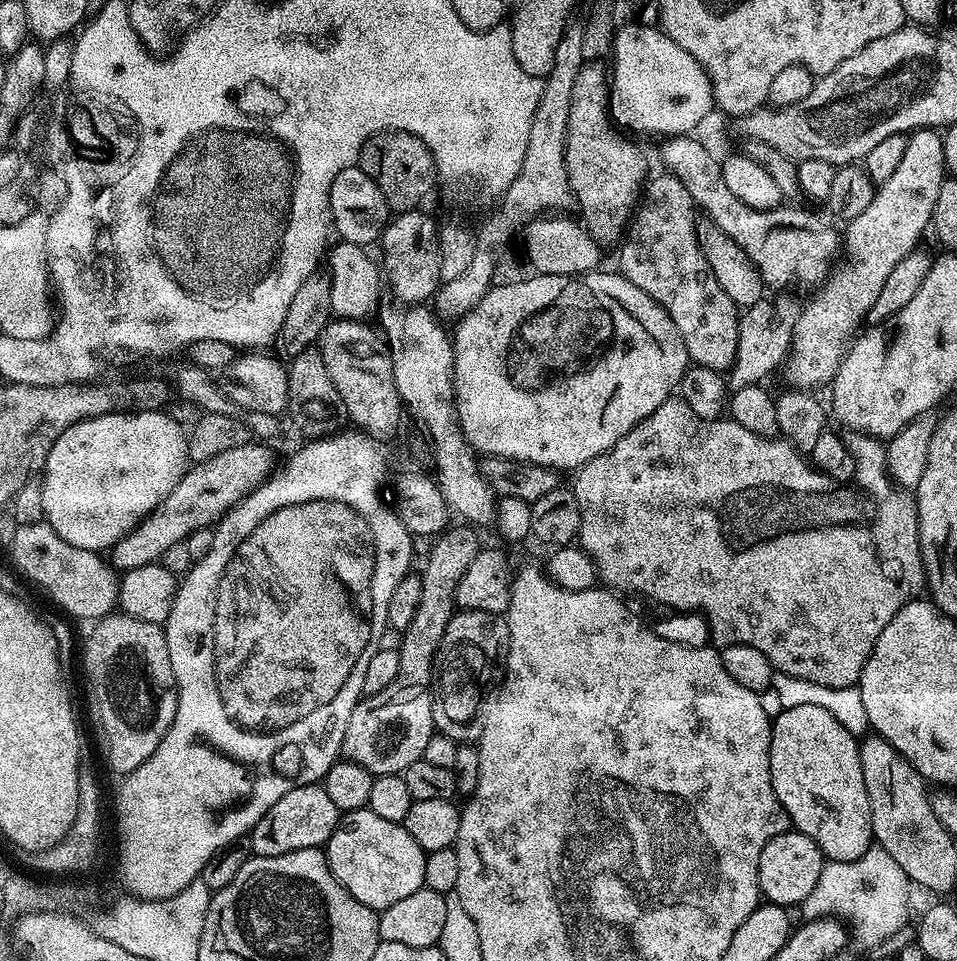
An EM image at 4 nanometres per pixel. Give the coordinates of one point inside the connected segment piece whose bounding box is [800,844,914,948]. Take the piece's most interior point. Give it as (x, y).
(873, 891)

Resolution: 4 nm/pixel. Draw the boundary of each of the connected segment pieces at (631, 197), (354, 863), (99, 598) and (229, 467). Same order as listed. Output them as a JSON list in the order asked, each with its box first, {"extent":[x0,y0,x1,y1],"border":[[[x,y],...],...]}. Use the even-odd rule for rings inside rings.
[{"extent":[564,62,648,244],"border":[[[598,62],[585,63],[580,68],[574,85],[571,86],[570,117],[567,119],[566,150],[564,151],[568,185],[575,205],[584,214],[582,222],[585,228],[601,244],[619,241],[623,237],[648,178],[648,173],[646,174],[648,164],[639,148],[622,138],[620,136],[622,134],[612,125],[609,116],[609,94],[610,80],[605,65],[603,68]]]},{"extent":[326,806,429,910],"border":[[[367,806],[341,815],[336,831],[328,839],[326,855],[330,870],[337,882],[354,898],[358,898],[358,902],[377,910],[394,906],[394,902],[407,898],[409,894],[414,894],[414,890],[425,887],[426,884],[424,875],[428,872],[429,857],[422,850],[422,846],[418,846],[418,842],[410,838],[403,824],[381,818],[379,814],[371,812]]]},{"extent":[12,523,120,622],"border":[[[46,523],[22,524],[15,529],[17,532],[12,536],[12,560],[37,584],[40,588],[48,591],[48,596],[64,612],[77,616],[80,620],[92,620],[99,622],[109,615],[117,607],[120,586],[118,576],[107,563],[99,559],[97,553],[90,550],[82,550],[78,546],[70,546],[70,542],[63,540],[59,534]]]},{"extent":[111,442,274,574],"border":[[[249,442],[236,446],[234,450],[226,450],[226,454],[218,454],[218,458],[207,460],[205,464],[189,467],[178,486],[174,486],[174,490],[158,502],[156,509],[112,545],[111,567],[123,574],[138,566],[160,562],[170,546],[184,542],[192,532],[212,528],[239,500],[243,500],[272,474],[274,463],[268,447],[264,442]]]}]

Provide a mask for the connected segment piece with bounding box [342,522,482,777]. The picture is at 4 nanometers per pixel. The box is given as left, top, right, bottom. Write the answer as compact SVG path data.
M456 522L444 529L439 536L431 541L432 549L428 552L428 561L424 564L424 572L419 573L422 582L422 602L418 602L418 611L414 614L414 622L402 634L404 640L398 644L400 653L400 665L398 666L398 678L373 696L364 696L354 706L350 714L350 722L346 722L346 734L344 735L343 755L371 772L373 777L398 776L414 762L424 759L426 742L434 734L432 727L432 678L436 662L436 651L442 642L442 634L454 615L454 597L458 590L458 582L462 582L462 574L474 562L474 558L481 550L482 541L476 532L477 529L468 522Z

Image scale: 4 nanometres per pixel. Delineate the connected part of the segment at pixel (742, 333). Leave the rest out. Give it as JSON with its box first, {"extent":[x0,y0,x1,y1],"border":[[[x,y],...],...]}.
{"extent":[728,298,801,390],"border":[[[762,298],[754,306],[743,311],[739,322],[735,360],[728,370],[730,390],[761,383],[774,369],[785,363],[787,355],[791,351],[794,326],[797,325],[800,310],[801,305],[792,300],[780,300],[774,304],[768,301],[768,298]]]}

